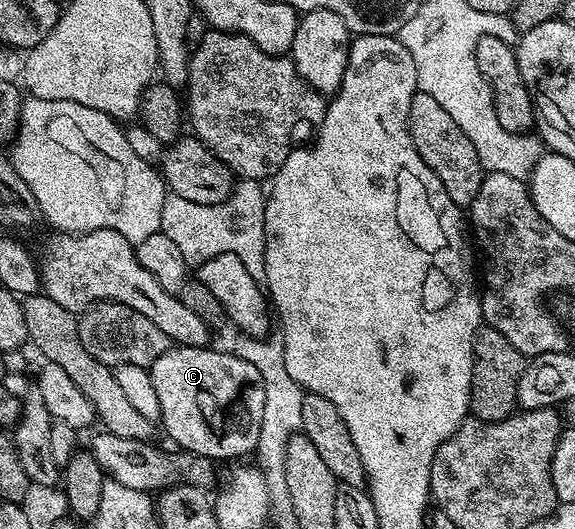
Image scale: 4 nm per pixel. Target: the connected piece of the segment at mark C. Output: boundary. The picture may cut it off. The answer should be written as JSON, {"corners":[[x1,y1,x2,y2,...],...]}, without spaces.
{"corners":[[173,346,166,353,162,353,162,357,158,357,158,361,154,361,150,368,152,376,152,384,154,385,154,393,158,393,158,405,160,406,159,426,164,426,164,431,177,444,175,445,181,451,187,451,202,459,211,459,219,461,219,459,236,459,239,455,251,456,258,445,258,437,262,429,262,417,264,416,264,406,266,405,266,389,262,377,258,373,258,369,254,369,254,365,250,365,250,361,240,358,239,354,228,351,212,351,211,346,206,347,182,347]]}

